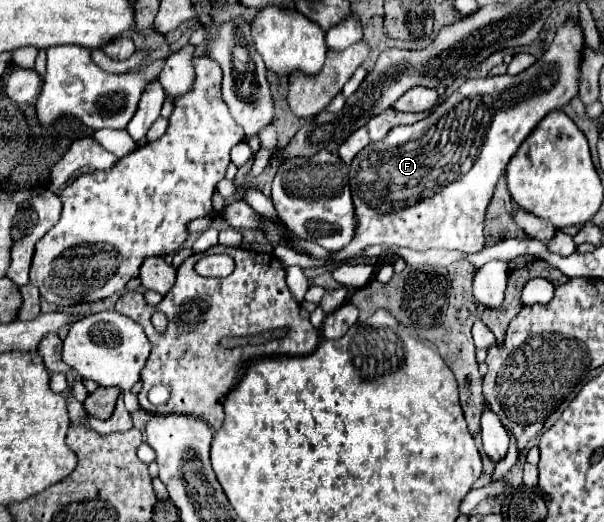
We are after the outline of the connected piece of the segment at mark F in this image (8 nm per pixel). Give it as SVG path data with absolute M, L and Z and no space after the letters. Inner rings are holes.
M567 20L549 46L549 50L527 70L517 76L487 76L479 80L467 80L461 84L441 106L437 106L427 118L411 124L411 126L395 126L385 140L371 142L367 148L353 158L349 168L349 184L353 192L353 204L359 220L357 234L353 242L335 254L331 262L315 260L307 254L299 254L291 248L279 246L275 248L275 258L287 266L301 268L317 268L327 264L337 264L347 258L357 256L365 246L387 244L401 246L411 250L429 250L429 248L445 248L459 250L465 254L473 254L483 250L483 218L485 210L491 202L497 180L505 174L505 168L521 142L531 134L531 130L541 122L541 118L553 110L565 106L571 98L577 96L577 74L581 64L581 48L583 48L583 30L577 20Z

